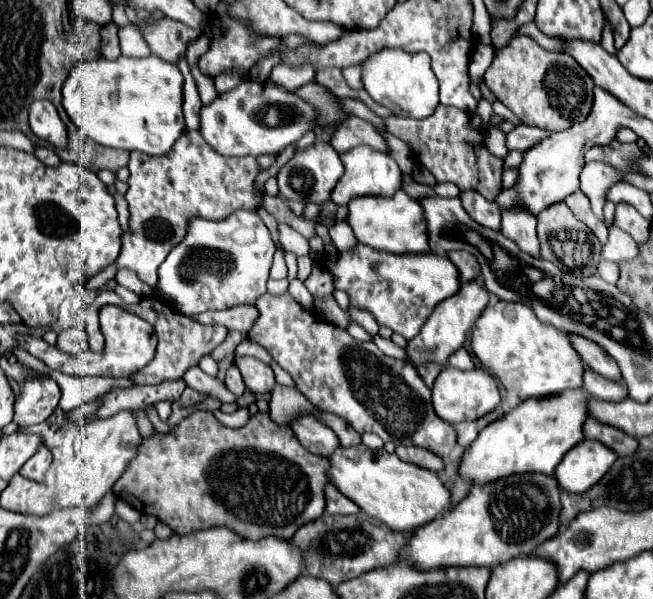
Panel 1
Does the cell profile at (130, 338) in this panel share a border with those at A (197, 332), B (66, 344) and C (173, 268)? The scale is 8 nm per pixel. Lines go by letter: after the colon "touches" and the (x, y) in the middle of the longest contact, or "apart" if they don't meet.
A: touches (155, 333)
B: touches (69, 353)
C: apart

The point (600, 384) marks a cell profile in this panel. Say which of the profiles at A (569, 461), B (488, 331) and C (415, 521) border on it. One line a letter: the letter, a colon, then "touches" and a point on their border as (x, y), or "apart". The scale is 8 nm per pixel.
A: apart
B: touches (583, 380)
C: apart

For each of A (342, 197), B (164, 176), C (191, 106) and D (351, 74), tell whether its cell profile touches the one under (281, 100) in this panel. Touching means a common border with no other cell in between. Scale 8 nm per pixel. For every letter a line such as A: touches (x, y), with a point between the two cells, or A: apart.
A: apart
B: touches (218, 151)
C: touches (199, 118)
D: apart

